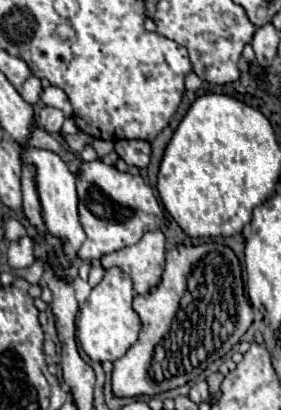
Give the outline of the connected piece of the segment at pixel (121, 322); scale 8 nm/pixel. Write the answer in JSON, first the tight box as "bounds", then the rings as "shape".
{"bounds":[78,267,142,363],"shape":[[[118,267],[108,269],[104,279],[92,289],[78,317],[78,339],[84,353],[92,361],[100,361],[100,363],[116,361],[126,353],[126,349],[130,349],[130,345],[134,345],[134,341],[138,341],[142,321],[138,313],[132,309],[132,299],[134,299],[132,281]]]}

